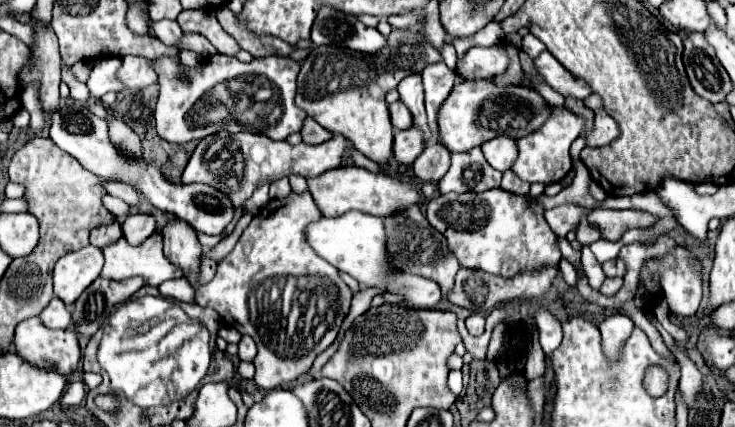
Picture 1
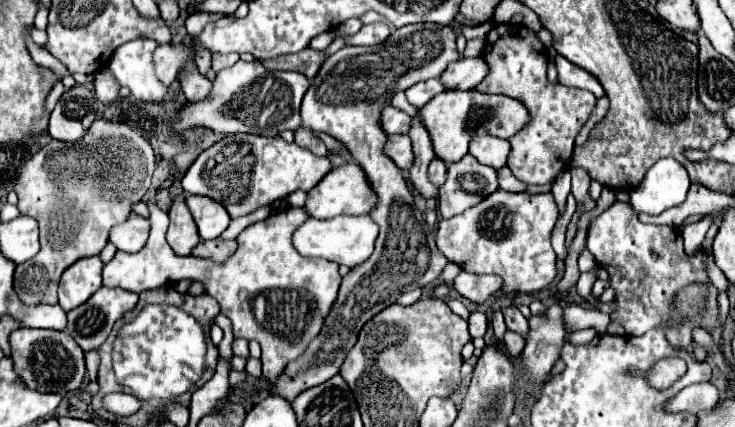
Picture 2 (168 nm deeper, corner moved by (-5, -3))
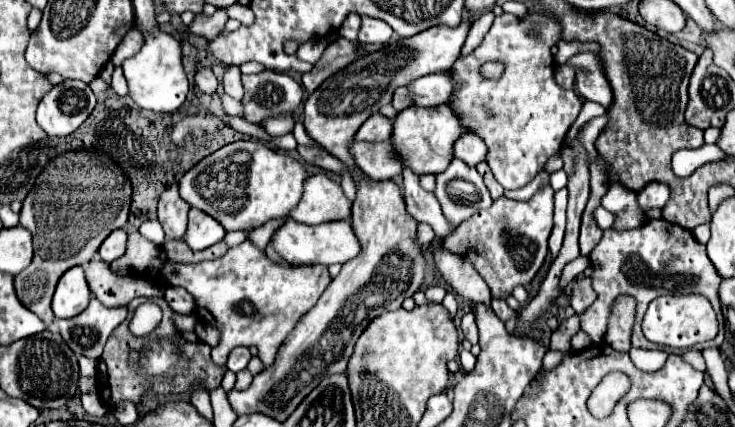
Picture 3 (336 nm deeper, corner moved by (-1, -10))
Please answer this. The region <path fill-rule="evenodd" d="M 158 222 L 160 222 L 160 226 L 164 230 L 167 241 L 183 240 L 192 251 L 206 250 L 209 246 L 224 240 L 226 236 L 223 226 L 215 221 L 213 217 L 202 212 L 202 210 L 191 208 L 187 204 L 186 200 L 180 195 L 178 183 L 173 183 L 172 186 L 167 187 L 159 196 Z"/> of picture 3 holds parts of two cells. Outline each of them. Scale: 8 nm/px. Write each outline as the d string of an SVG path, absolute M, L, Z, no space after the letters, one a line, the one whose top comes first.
M173 183L161 193L158 201L158 222L167 241L182 240L187 230L190 208L191 206L180 195L178 183Z
M190 208L188 212L188 226L182 236L183 242L192 251L206 250L209 246L224 240L226 231L219 222L202 210Z

